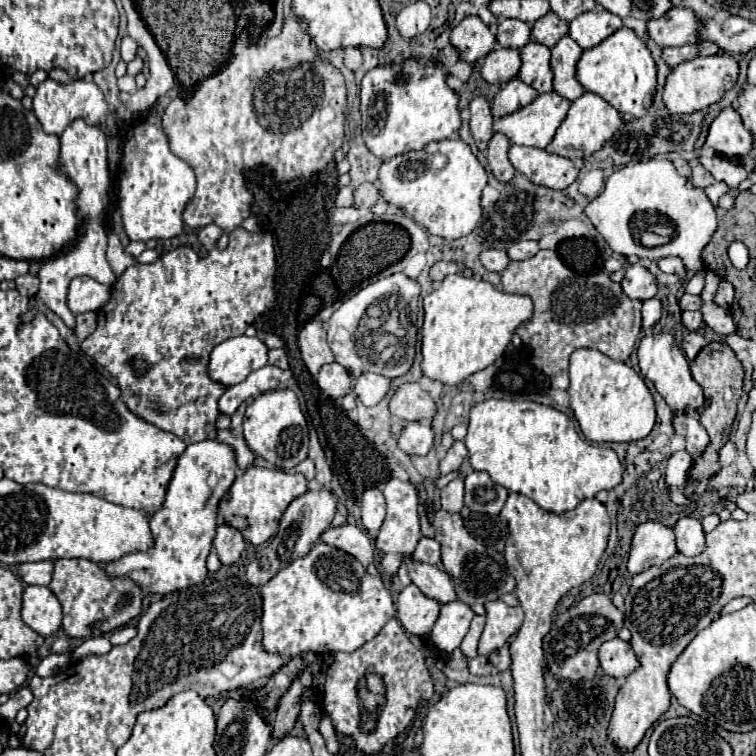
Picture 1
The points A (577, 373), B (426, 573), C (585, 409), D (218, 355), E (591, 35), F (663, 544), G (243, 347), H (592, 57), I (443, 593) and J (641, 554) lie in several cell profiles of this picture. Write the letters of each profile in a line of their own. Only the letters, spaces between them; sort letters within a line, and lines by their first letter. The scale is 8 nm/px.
A C
B I
D G
E
F J
H

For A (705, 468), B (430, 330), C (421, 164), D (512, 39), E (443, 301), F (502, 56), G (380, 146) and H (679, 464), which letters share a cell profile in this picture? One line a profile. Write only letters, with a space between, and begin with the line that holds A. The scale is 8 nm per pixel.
A
B E
C
D
F
G
H

